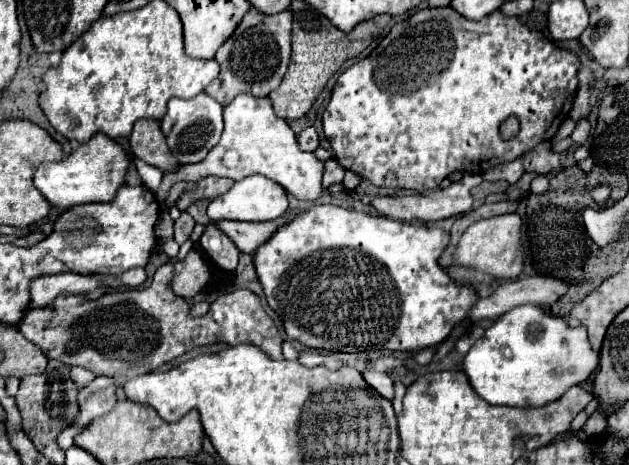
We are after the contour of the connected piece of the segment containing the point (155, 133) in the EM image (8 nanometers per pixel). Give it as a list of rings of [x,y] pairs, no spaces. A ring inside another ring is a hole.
[[[138,120],[130,134],[130,148],[138,160],[160,168],[162,172],[172,170],[178,162],[166,146],[166,138],[156,120]]]

